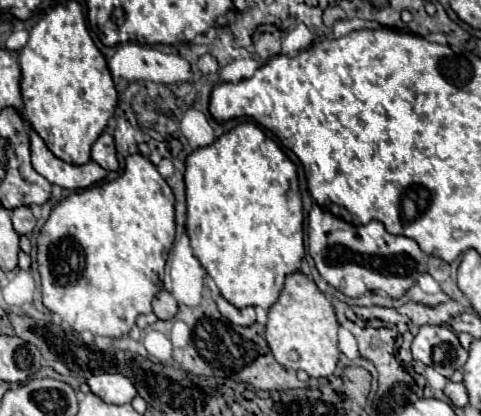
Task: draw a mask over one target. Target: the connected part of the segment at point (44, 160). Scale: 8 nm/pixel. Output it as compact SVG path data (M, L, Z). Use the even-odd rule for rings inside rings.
M30 129L30 149L32 149L32 167L50 183L60 185L64 189L70 189L70 191L86 189L108 177L108 171L94 161L76 167L54 157L44 145L44 141L32 129Z

